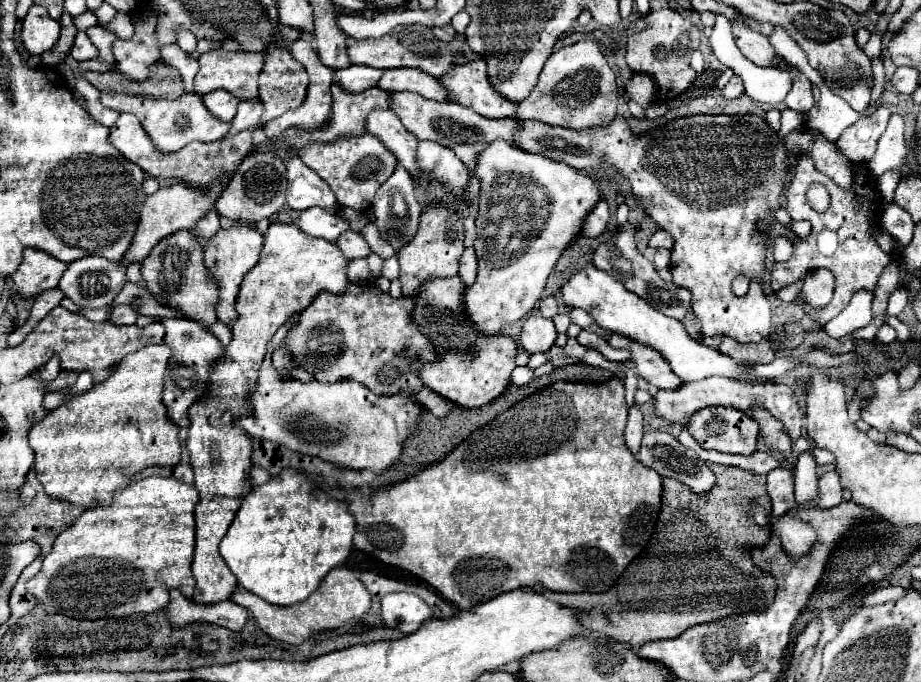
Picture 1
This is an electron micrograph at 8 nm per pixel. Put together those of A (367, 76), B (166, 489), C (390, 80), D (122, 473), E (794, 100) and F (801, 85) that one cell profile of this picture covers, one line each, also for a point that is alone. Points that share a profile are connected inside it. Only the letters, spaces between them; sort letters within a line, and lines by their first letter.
A
B
C
D
E F

